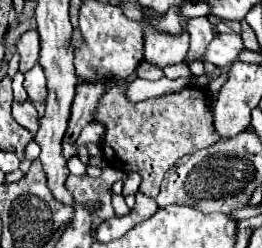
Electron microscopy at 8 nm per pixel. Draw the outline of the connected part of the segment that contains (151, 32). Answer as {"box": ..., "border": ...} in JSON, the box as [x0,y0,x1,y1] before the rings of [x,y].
{"box":[144,16,188,66],"border":[[[144,16],[144,58],[156,66],[170,66],[186,60],[188,54],[188,32],[170,34],[160,32],[150,16]]]}

